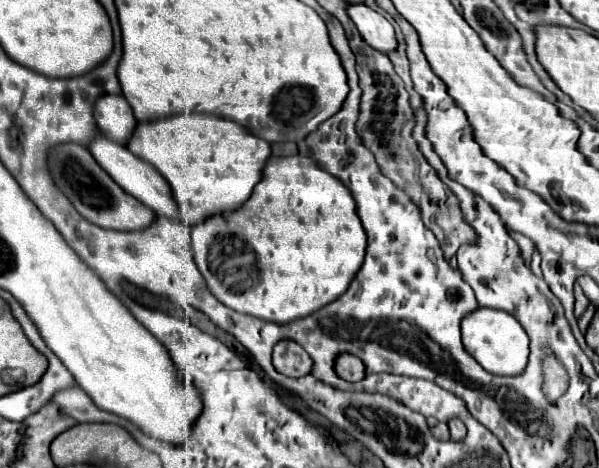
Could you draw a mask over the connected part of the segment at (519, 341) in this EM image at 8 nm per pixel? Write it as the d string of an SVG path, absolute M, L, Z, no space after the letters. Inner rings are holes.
M476 309L462 319L462 343L466 351L494 375L518 375L528 363L528 335L522 325L506 311L496 309Z

